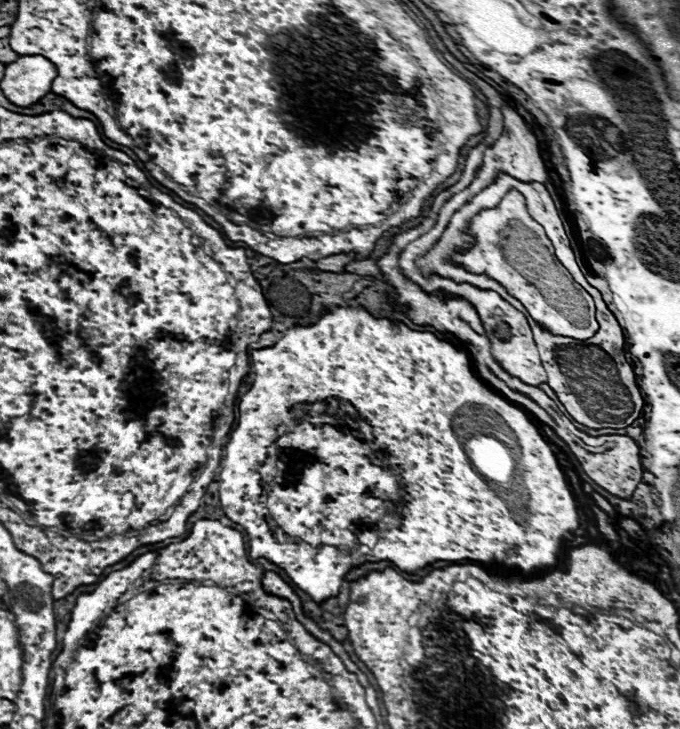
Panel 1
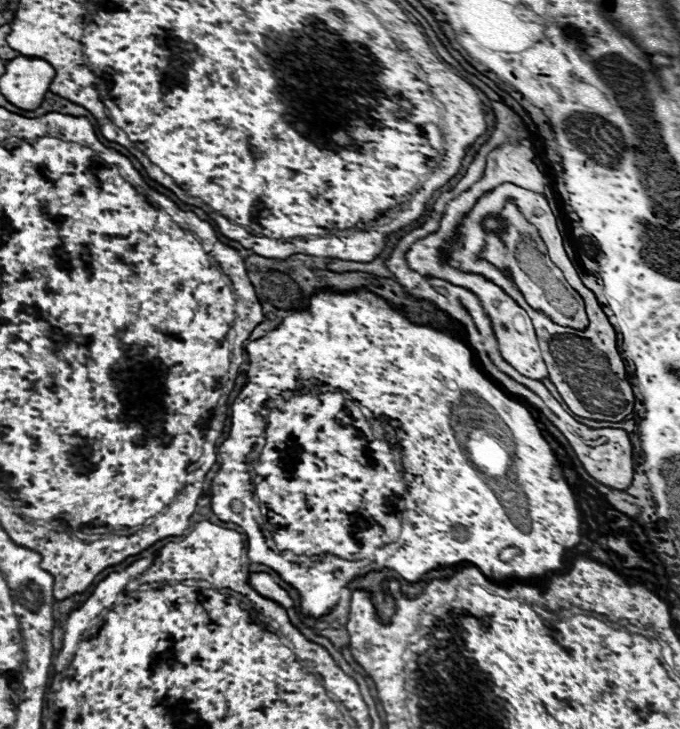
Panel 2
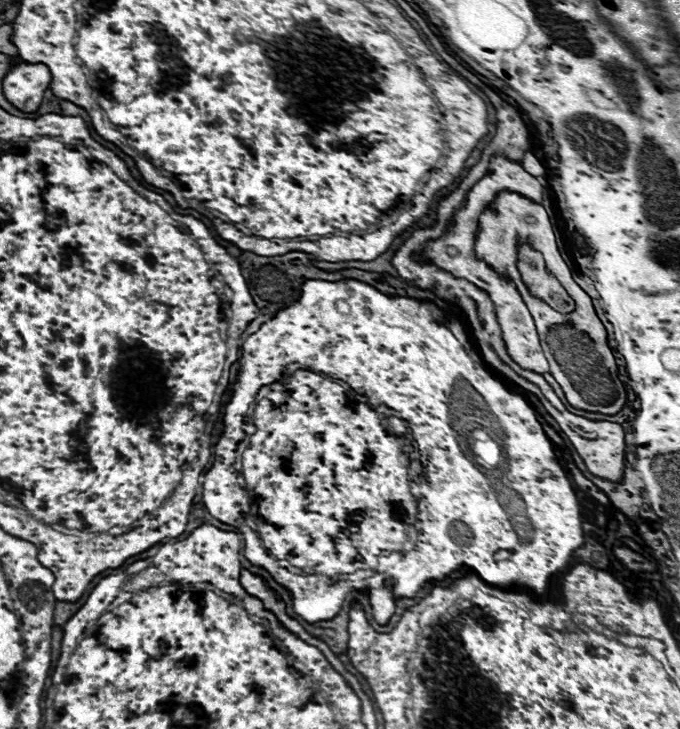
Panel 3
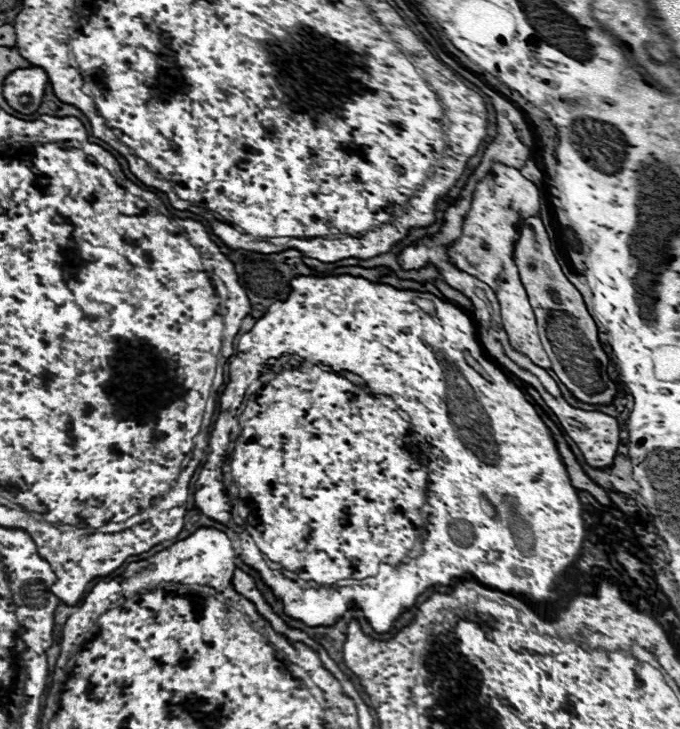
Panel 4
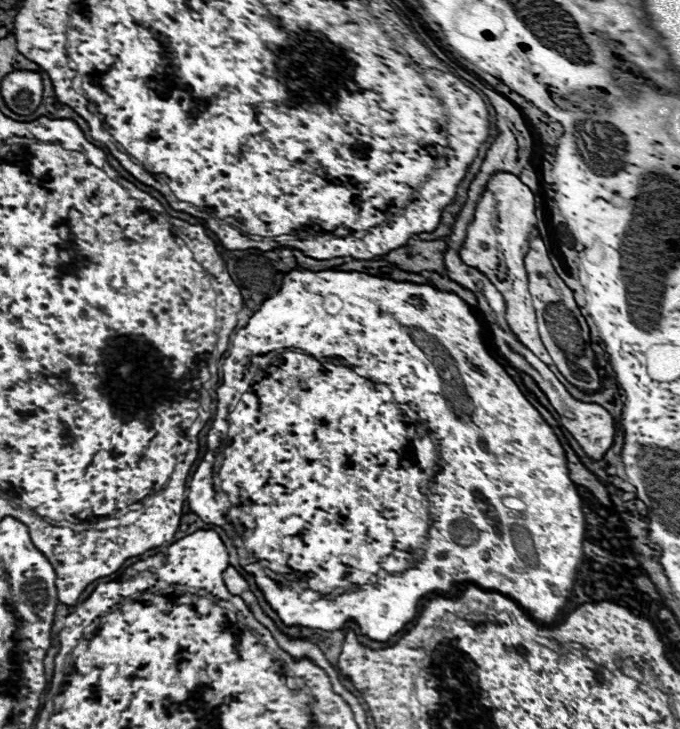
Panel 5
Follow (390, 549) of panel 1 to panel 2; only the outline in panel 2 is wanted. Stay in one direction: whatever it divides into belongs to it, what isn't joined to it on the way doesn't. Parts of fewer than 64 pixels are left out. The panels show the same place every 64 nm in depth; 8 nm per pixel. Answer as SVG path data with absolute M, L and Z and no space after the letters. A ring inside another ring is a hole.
M354 288L346 294L318 290L310 296L308 308L288 314L278 328L266 332L262 338L246 342L244 350L248 356L248 366L244 370L246 384L230 408L230 436L218 450L220 470L210 482L210 506L220 520L244 528L250 561L270 566L282 581L298 590L300 610L304 616L326 616L334 602L340 600L346 576L352 576L352 564L344 564L342 560L310 568L300 566L308 564L308 560L322 560L328 554L352 562L375 560L380 567L396 570L408 584L414 584L429 571L452 568L464 561L474 564L494 582L512 576L516 580L534 582L536 578L544 578L550 572L564 568L568 550L580 544L580 512L576 498L562 476L550 444L544 440L530 410L510 398L480 370L474 352L456 330L432 324L414 324L402 310L392 308L384 298L364 288ZM298 378L320 380L326 384L324 388L340 388L344 392L322 392L318 384L310 384L302 392L294 392L300 388ZM272 396L282 396L284 410L278 410ZM468 396L492 406L512 432L511 440L490 435L506 446L512 458L504 478L482 475L476 466L472 466L474 462L468 456L466 442L470 432L476 428L463 427L463 421L452 422L454 408L458 408ZM360 404L374 416L384 414L400 424L386 424L384 430L388 436L374 438L374 418L366 418L360 412ZM266 540L272 540L280 552L290 550L294 556L306 556L308 560L298 562L290 556L290 552L280 556L280 552L276 552L272 544L266 544ZM510 546L518 548L520 554L502 562L498 556Z

